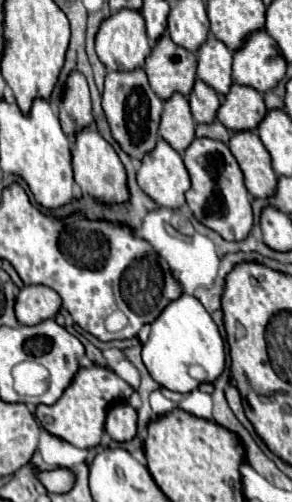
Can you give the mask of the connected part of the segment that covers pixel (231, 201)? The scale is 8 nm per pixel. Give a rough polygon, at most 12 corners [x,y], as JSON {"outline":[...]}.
{"outline":[[228,145],[182,153],[194,217],[228,241],[252,229],[250,193]]}

